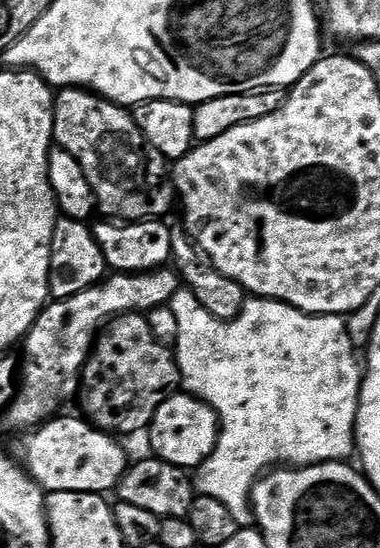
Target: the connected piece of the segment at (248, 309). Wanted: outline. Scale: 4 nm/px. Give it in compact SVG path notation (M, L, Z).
M185 287L179 288L169 306L176 311L180 326L176 356L182 372L181 388L211 405L220 426L214 453L196 470L194 488L201 496L224 503L238 526L251 524L254 485L268 467L322 465L325 461L345 462L355 456L354 424L364 369L360 357L354 354L345 316L302 313L283 301L251 296L236 319L221 321L208 315L200 307L200 299Z

